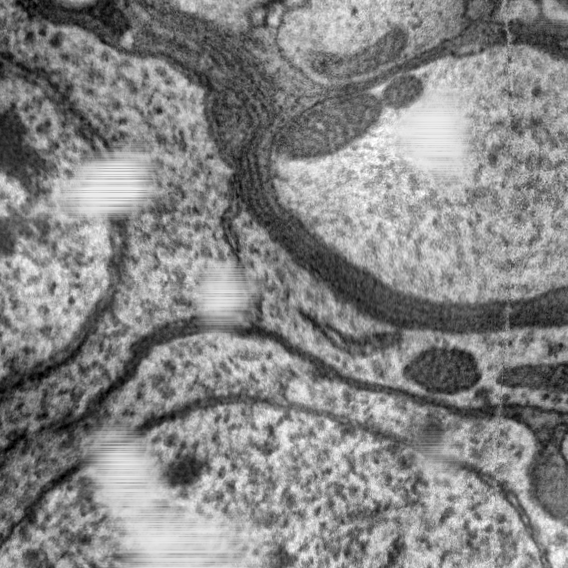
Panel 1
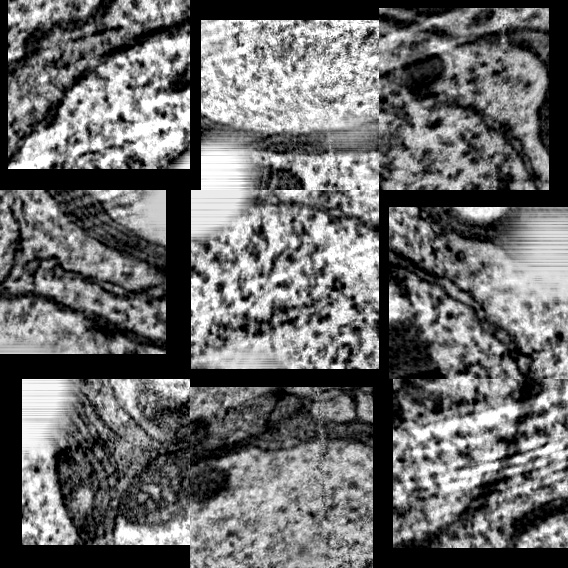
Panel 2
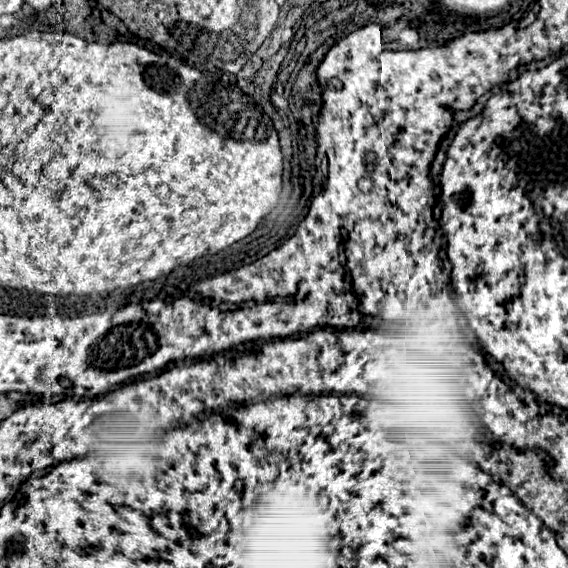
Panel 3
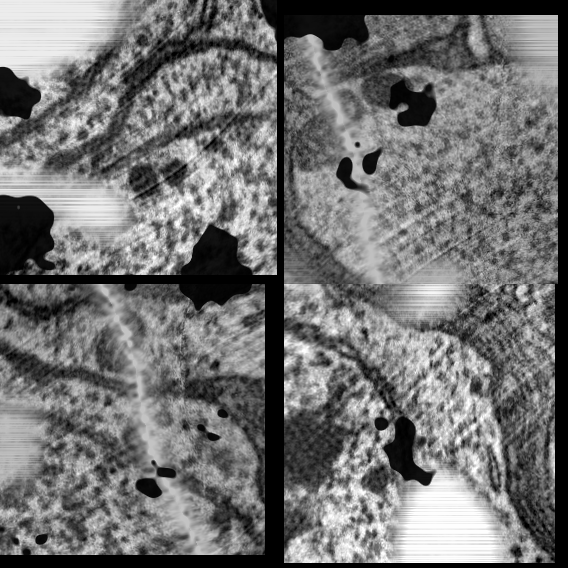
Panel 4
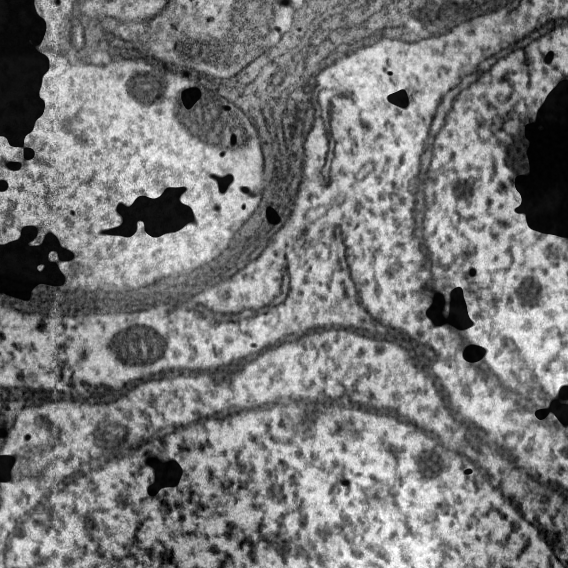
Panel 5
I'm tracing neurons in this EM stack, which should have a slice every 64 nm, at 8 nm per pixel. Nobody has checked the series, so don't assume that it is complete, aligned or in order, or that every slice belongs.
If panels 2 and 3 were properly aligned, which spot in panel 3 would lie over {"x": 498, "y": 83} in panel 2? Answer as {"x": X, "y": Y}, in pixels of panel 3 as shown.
{"x": 43, "y": 440}

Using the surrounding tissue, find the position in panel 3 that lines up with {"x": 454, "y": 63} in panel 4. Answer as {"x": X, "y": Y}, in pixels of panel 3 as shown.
{"x": 100, "y": 38}

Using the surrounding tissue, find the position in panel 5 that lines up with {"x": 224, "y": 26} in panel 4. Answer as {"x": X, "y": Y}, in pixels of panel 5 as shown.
{"x": 328, "y": 311}

